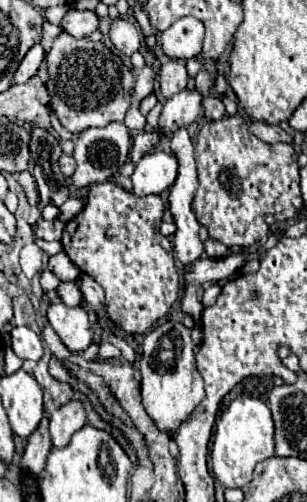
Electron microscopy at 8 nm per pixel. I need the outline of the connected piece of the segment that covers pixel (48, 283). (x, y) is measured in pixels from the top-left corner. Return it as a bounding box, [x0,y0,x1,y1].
[41,270,59,292]

